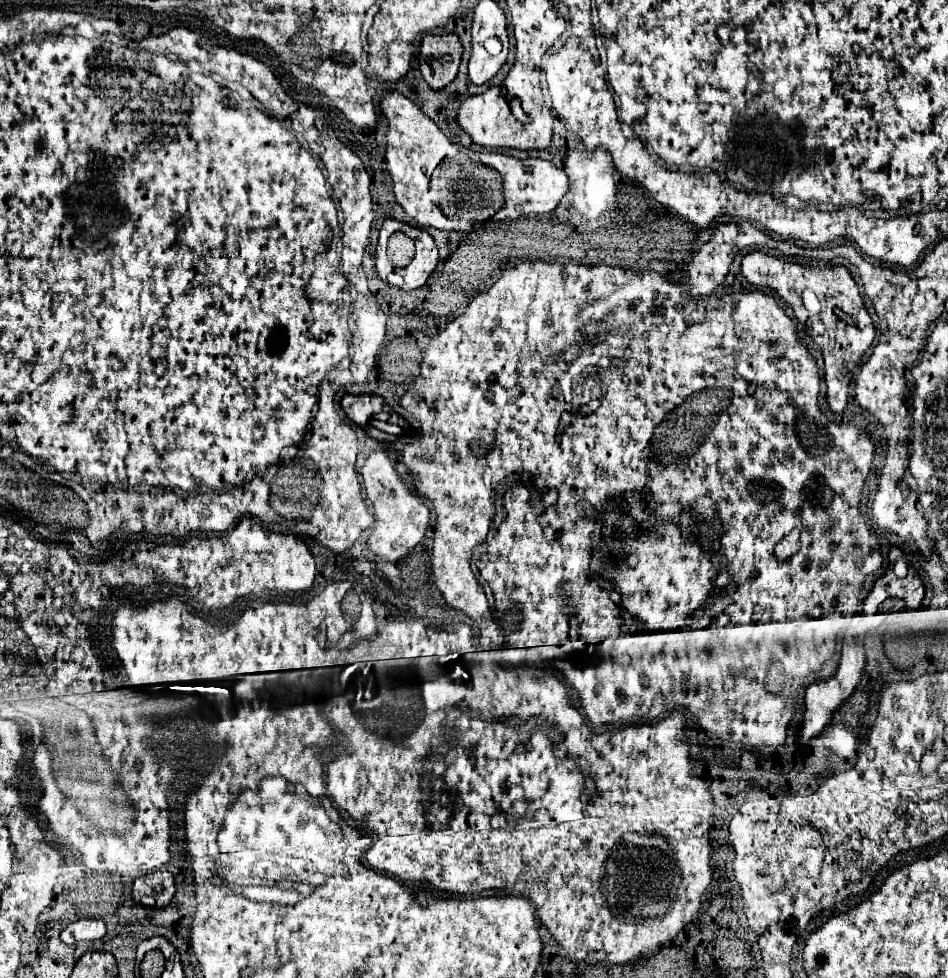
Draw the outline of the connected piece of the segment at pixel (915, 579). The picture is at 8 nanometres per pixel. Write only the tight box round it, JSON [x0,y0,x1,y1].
[863,568,925,612]

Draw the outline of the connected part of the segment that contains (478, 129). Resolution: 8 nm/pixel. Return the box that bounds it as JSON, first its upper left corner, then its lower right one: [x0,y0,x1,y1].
[459,80,553,150]

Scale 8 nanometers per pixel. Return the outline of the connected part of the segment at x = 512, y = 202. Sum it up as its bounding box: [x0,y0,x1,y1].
[483,154,569,221]

